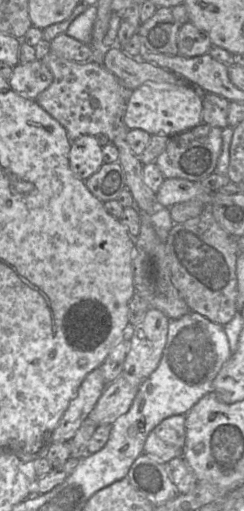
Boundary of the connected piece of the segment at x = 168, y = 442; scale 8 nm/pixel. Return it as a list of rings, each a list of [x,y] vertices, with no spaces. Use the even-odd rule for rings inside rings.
[[[173,415],[161,421],[148,435],[143,453],[167,464],[183,455],[186,440],[186,415]]]

